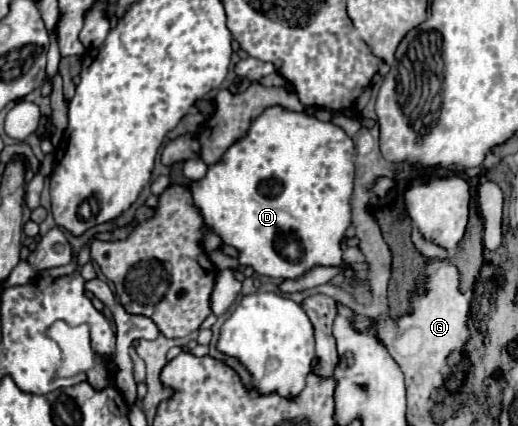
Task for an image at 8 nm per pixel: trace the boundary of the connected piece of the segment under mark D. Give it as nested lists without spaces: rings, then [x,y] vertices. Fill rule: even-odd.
[[[279,106],[275,108],[267,108],[267,112],[263,112],[249,128],[247,136],[243,140],[239,140],[237,144],[233,144],[227,154],[223,156],[221,162],[209,166],[209,172],[203,180],[193,182],[191,184],[191,192],[193,192],[193,200],[195,206],[201,210],[205,224],[223,238],[225,244],[233,246],[239,250],[239,262],[242,267],[253,266],[257,274],[263,276],[271,276],[271,278],[291,278],[297,280],[301,278],[307,270],[311,270],[313,266],[337,266],[343,264],[341,260],[341,240],[345,230],[349,228],[351,222],[351,206],[349,206],[349,198],[353,192],[353,152],[355,152],[355,144],[353,140],[333,122],[321,122],[313,116],[307,116],[303,112],[287,112]]]

